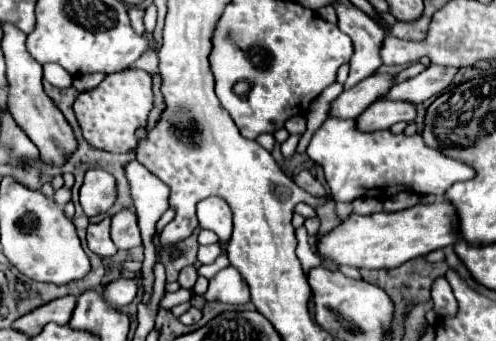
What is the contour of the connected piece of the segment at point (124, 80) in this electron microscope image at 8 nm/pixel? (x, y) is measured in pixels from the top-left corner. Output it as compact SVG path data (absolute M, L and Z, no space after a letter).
M122 70L108 74L96 88L82 92L74 102L74 114L86 142L98 150L124 154L138 146L136 130L148 124L148 114L154 108L152 76L144 70Z

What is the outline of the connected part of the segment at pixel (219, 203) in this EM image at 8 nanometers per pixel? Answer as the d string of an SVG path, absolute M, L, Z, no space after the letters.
M210 196L198 202L198 222L200 222L200 228L208 228L216 232L220 242L226 242L231 237L232 211L222 198Z

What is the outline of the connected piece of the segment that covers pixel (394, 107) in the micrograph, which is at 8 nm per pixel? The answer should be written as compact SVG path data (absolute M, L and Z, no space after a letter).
M378 100L356 120L360 130L372 132L372 130L388 130L392 124L400 120L412 122L414 118L416 118L416 104L404 100Z

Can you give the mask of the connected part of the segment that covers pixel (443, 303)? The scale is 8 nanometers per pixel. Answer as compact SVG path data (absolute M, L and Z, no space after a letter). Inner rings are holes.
M444 276L436 278L432 284L432 302L434 302L434 312L436 316L454 316L458 310L458 302L452 294L452 288Z

